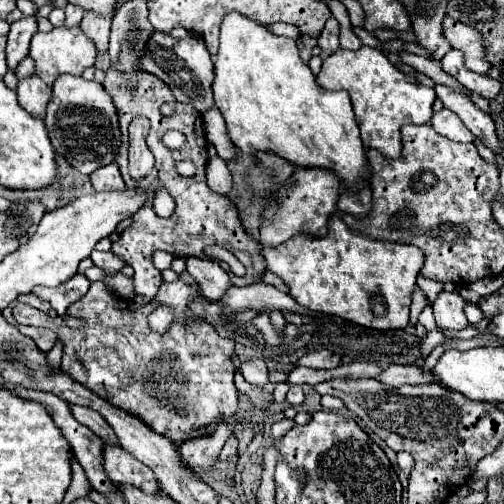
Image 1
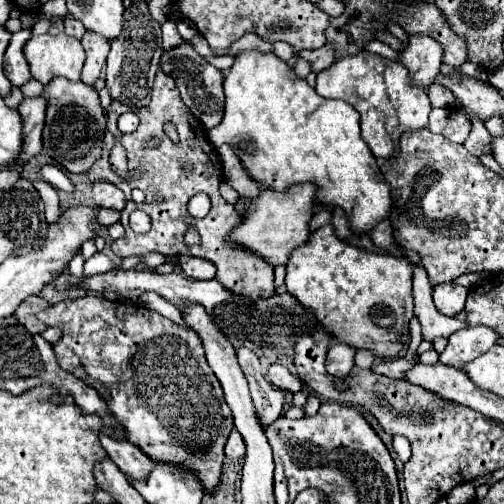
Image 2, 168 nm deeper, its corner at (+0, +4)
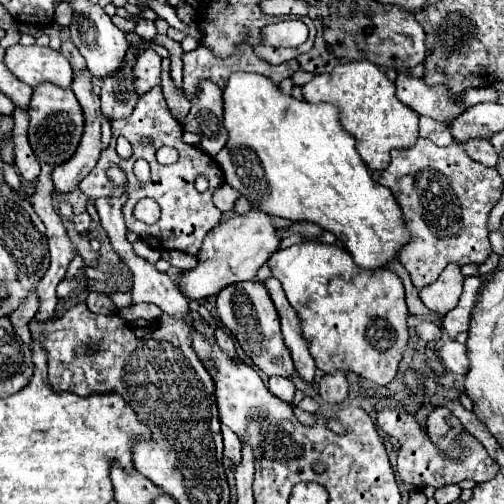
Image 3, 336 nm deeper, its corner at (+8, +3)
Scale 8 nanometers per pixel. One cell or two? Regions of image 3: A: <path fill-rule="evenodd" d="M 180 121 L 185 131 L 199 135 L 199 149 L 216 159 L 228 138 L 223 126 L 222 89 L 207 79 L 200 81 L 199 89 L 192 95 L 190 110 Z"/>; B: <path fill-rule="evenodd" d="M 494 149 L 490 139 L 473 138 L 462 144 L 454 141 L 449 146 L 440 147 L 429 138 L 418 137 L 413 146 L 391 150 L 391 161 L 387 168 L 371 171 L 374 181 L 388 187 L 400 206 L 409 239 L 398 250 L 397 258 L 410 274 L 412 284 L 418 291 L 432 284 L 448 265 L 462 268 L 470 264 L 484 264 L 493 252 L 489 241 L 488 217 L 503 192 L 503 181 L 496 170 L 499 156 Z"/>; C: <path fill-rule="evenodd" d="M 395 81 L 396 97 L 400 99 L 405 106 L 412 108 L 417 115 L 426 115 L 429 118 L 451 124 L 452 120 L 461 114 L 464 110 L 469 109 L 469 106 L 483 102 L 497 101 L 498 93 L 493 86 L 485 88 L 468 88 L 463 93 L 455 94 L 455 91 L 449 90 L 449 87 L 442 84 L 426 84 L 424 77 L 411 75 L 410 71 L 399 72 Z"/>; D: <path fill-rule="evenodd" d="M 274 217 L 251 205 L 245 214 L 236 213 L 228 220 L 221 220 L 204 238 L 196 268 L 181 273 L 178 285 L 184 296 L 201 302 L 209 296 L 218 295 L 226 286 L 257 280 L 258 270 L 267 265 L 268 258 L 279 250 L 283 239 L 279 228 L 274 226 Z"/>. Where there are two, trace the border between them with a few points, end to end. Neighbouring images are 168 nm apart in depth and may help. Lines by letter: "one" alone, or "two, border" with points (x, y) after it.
A: one
B: two, border (461, 144), (463, 150), (473, 159), (495, 168)
C: one
D: one

